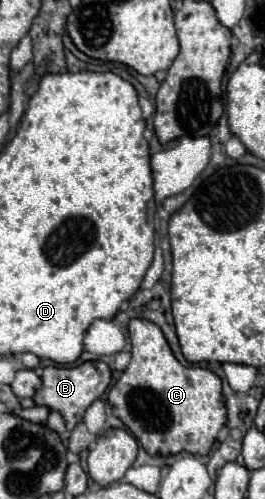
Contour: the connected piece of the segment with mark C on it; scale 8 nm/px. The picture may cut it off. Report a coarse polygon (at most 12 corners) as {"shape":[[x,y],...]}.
{"shape":[[154,322],[108,394],[152,456],[206,456],[222,380],[183,366]]}

